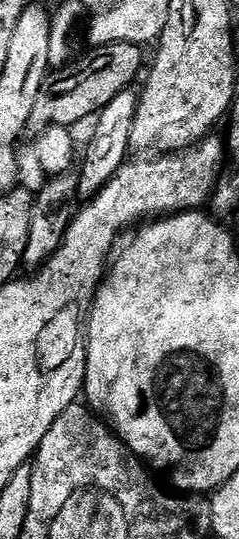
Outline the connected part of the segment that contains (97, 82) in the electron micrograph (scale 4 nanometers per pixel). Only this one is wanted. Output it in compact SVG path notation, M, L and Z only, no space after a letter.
M109 43L107 47L97 48L93 52L94 56L79 69L75 79L66 75L55 83L43 83L36 96L36 105L28 117L26 131L37 137L49 127L73 128L74 123L84 122L89 115L90 118L97 116L106 108L108 101L112 101L112 97L135 86L134 78L142 67L142 51L143 48L137 43Z

